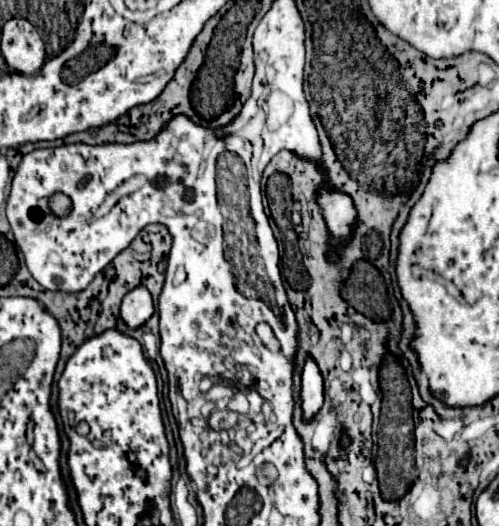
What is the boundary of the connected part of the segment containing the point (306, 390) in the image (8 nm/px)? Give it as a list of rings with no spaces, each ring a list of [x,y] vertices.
[[[307,355],[301,371],[301,411],[305,423],[311,423],[323,407],[323,391],[325,387],[319,365],[311,355]]]

